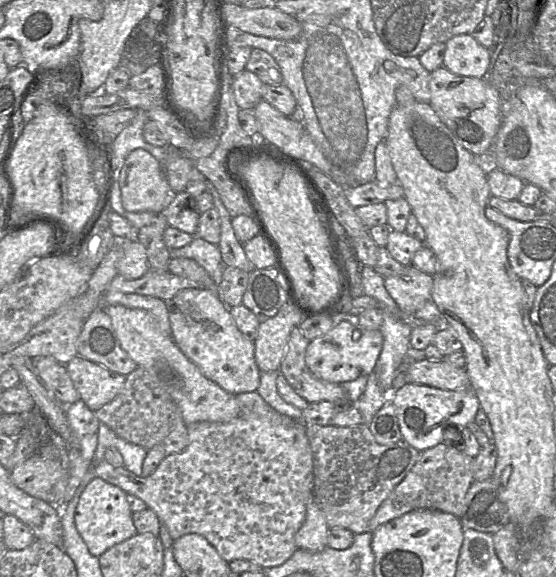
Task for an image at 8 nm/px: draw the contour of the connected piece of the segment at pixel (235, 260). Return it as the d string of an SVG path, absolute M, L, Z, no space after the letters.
M209 183L209 191L213 196L213 208L217 209L220 213L220 240L217 246L220 250L223 264L225 266L236 267L249 274L255 267L248 260L243 244L235 236L230 215L211 183Z

